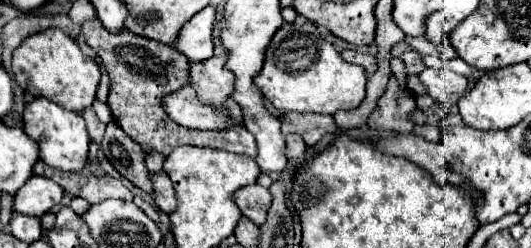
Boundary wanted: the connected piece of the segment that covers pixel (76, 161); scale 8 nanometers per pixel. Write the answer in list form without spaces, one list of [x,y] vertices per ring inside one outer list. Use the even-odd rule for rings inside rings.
[[[35,97],[31,103],[25,105],[23,131],[37,141],[39,159],[49,167],[61,171],[79,171],[81,167],[85,167],[89,153],[89,135],[85,129],[85,121],[79,113],[73,113],[45,97]]]

